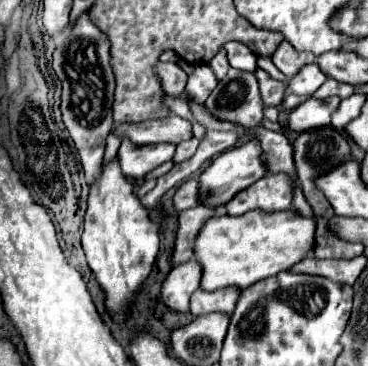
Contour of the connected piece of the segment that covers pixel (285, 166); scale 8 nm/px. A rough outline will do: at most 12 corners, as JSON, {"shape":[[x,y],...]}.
{"shape":[[255,129],[269,173],[295,177],[293,149],[285,135]]}

